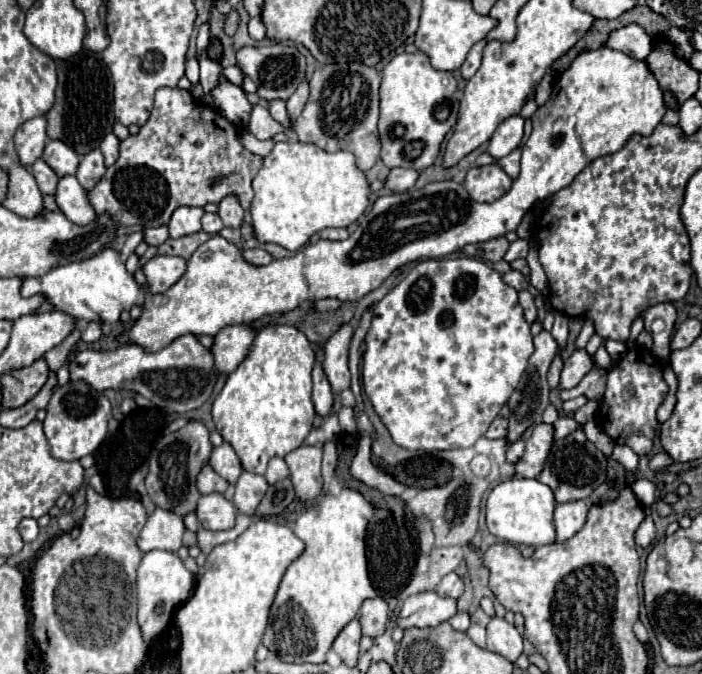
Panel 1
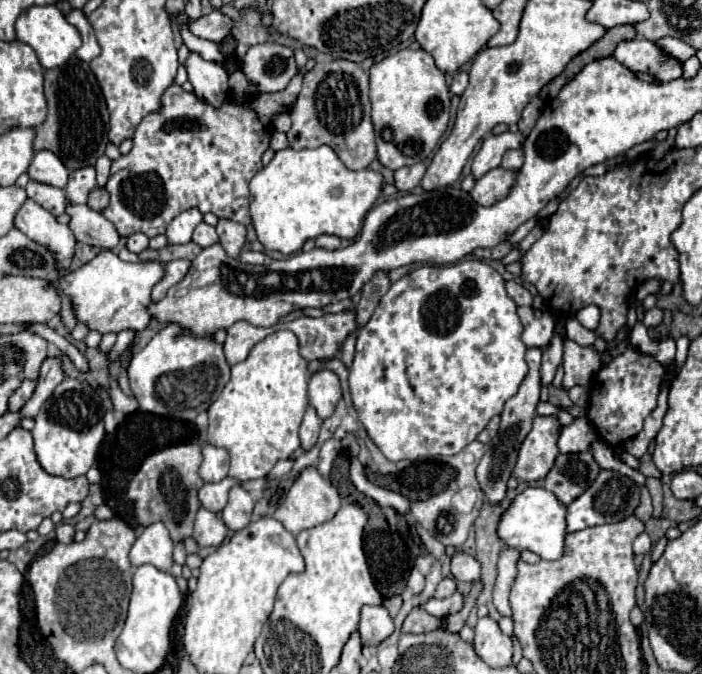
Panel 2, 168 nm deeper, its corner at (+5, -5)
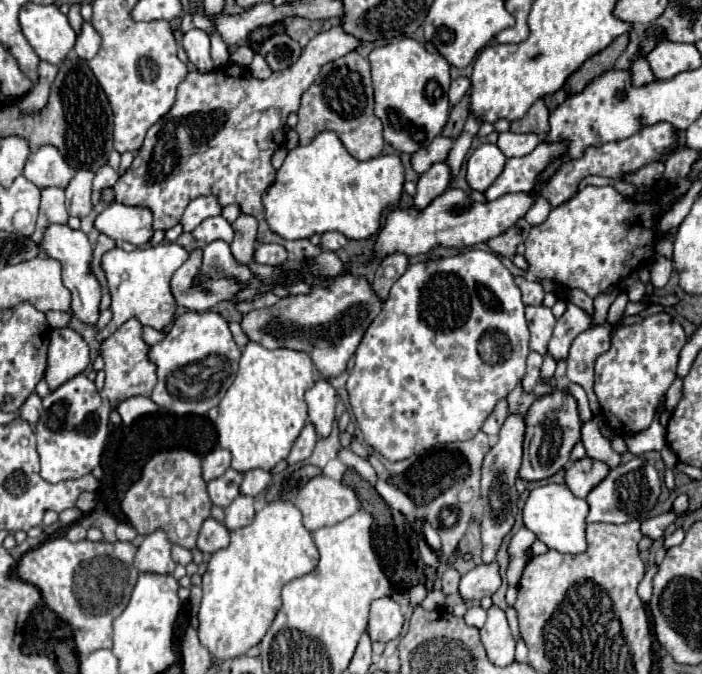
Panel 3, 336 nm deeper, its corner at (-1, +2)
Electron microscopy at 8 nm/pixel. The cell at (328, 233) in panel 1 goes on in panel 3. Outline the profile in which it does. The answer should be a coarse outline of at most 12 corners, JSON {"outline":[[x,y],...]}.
{"outline":[[324,232],[320,246],[338,250],[346,240],[340,232]]}

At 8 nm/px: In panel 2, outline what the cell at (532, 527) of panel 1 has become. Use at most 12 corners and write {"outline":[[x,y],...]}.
{"outline":[[526,487],[500,515],[498,537],[516,551],[560,559],[566,507]]}

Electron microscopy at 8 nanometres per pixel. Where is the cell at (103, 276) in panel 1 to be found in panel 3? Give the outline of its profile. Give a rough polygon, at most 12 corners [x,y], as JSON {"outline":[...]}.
{"outline":[[176,242],[102,256],[114,318],[104,342],[138,318],[174,320],[172,274],[190,252]]}

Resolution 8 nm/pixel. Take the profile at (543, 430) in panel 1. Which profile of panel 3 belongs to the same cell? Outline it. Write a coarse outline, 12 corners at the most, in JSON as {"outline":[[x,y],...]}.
{"outline":[[566,390],[538,398],[524,416],[518,476],[554,476],[580,442]]}

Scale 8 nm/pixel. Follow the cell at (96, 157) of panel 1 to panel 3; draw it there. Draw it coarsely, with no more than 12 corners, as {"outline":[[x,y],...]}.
{"outline":[[92,172],[66,186],[66,210],[82,220],[92,212]]}

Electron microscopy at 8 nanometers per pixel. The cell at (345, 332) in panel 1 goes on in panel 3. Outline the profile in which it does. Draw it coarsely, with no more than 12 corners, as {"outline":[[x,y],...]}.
{"outline":[[318,380],[306,392],[308,420],[318,438],[334,424],[336,390]]}

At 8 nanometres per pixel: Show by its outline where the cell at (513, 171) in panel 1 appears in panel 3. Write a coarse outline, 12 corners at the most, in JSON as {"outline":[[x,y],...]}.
{"outline":[[502,132],[498,148],[506,158],[530,154],[536,134]]}

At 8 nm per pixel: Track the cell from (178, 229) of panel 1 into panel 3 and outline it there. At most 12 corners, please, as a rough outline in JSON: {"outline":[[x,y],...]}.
{"outline":[[212,194],[188,204],[182,216],[184,232],[202,220],[218,216],[222,204]]}

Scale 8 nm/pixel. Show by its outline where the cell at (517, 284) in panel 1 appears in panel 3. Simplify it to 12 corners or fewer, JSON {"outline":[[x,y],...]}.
{"outline":[[516,276],[522,300],[528,306],[540,306],[544,288],[540,282]]}

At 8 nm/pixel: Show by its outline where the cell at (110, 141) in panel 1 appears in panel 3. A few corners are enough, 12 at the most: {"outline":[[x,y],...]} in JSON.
{"outline":[[108,164],[96,172],[92,184],[92,204],[98,206],[102,190],[112,188],[118,172]]}

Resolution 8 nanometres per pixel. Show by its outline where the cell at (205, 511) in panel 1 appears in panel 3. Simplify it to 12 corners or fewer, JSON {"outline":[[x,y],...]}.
{"outline":[[208,518],[198,536],[202,554],[226,548],[230,532],[224,524]]}

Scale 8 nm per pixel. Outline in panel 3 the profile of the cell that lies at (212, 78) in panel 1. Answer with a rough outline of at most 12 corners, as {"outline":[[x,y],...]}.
{"outline":[[240,44],[230,62],[248,68],[252,52],[248,46]]}

